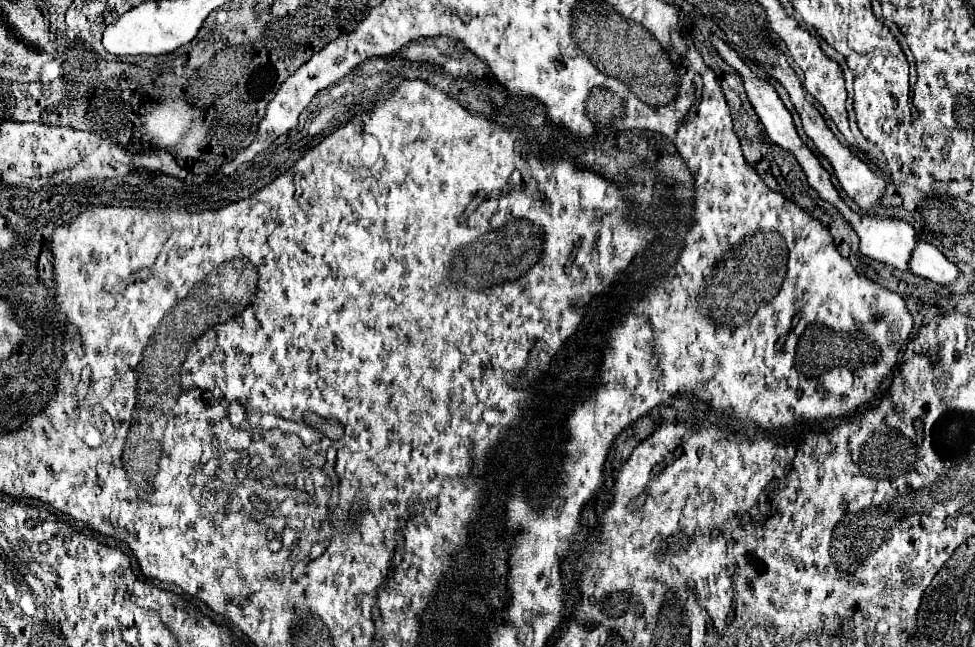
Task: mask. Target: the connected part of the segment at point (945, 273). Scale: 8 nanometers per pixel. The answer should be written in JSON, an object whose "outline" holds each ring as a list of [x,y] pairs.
{"outline":[[[920,240],[912,250],[908,268],[912,274],[938,284],[950,284],[958,278],[956,264],[950,262],[934,244],[924,240]]]}

